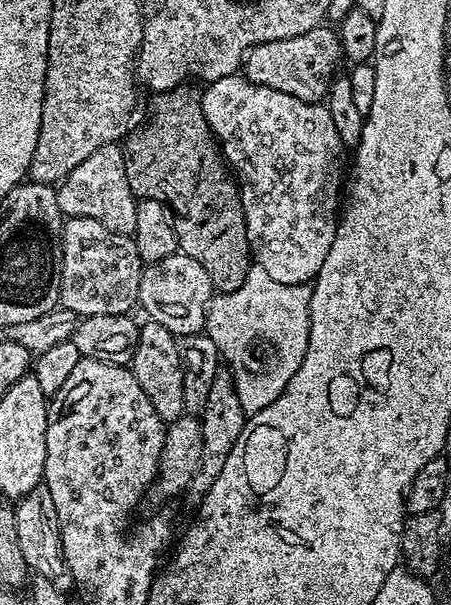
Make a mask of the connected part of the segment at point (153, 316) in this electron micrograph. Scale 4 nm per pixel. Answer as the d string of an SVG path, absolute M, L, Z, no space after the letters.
M178 251L144 268L137 305L147 312L150 320L161 323L161 327L181 338L190 333L204 332L206 311L212 296L211 280L205 267L201 267L197 259L189 259L189 255Z

